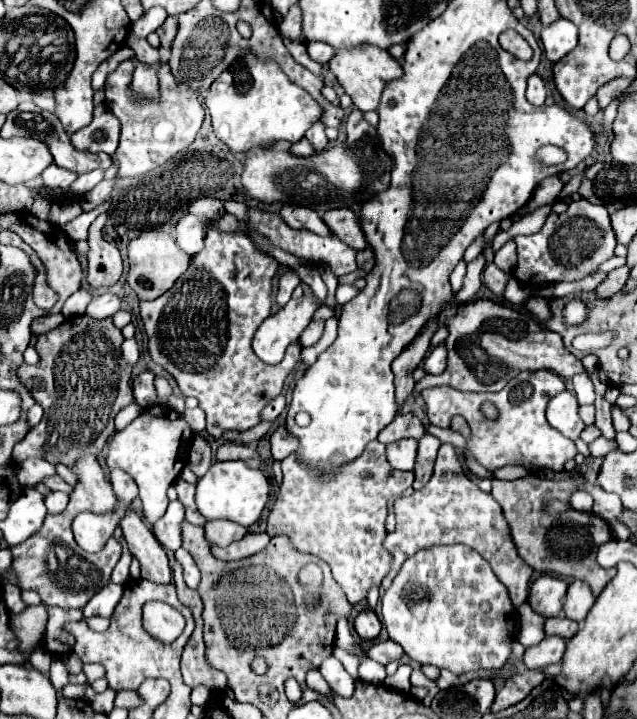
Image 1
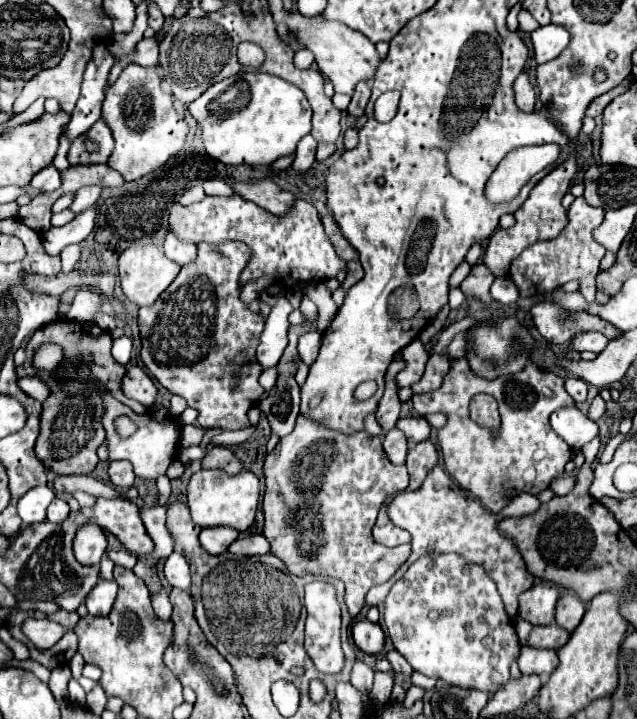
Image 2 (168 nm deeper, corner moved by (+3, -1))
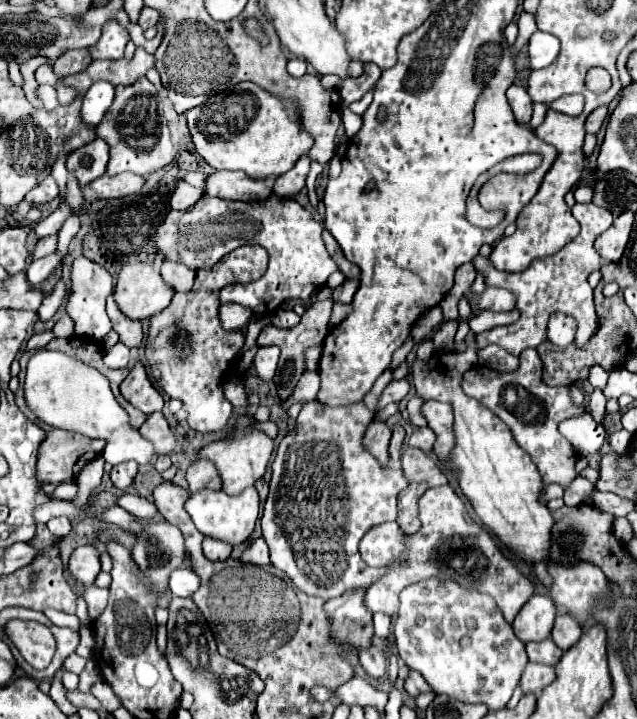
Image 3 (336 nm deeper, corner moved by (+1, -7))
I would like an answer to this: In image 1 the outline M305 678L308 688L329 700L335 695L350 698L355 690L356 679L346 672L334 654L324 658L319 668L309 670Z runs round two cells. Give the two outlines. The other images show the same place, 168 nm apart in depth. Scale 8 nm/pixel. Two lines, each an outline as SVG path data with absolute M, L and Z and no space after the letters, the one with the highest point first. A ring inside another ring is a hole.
M334 654L324 658L318 670L336 695L343 698L350 698L353 695L356 679L353 679L346 672L345 667L343 664L340 664L340 661L336 659Z
M318 668L309 670L305 678L305 684L307 684L308 688L321 694L321 696L331 700L331 698L336 695L329 684L327 684L327 681L323 678L323 675L319 672Z

